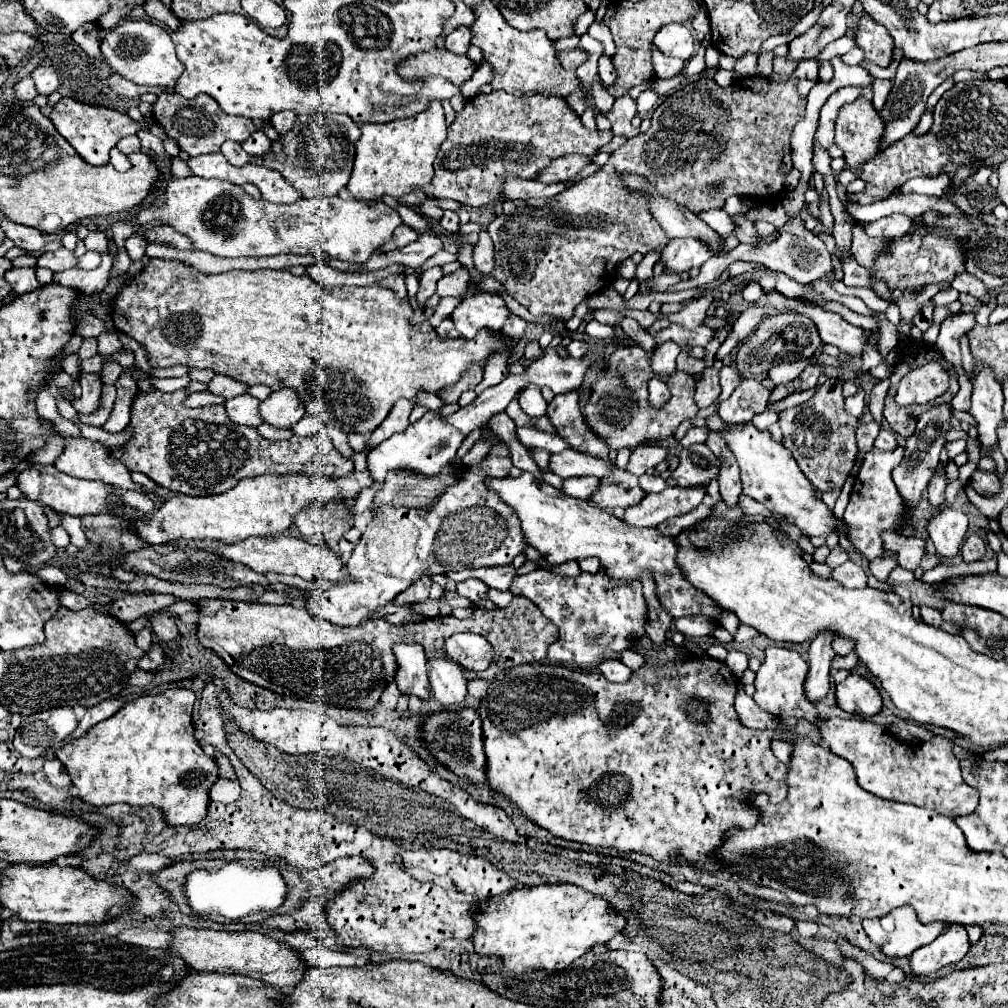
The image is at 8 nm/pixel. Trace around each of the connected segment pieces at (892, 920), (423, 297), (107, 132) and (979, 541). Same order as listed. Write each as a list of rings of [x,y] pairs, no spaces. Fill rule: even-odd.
[[[901,906],[891,910],[883,918],[863,920],[865,934],[869,940],[879,946],[885,956],[911,956],[917,948],[933,942],[941,932],[949,928],[949,924],[943,922],[931,922],[921,924],[917,920],[917,914],[913,908]]]
[[[433,266],[433,268],[429,268],[429,270],[425,270],[423,272],[423,276],[421,276],[421,282],[419,282],[419,292],[417,292],[417,296],[415,296],[415,300],[419,302],[419,306],[425,306],[427,304],[427,300],[435,294],[435,286],[437,286],[437,280],[441,278],[443,274],[441,274],[441,268],[439,266]]]
[[[61,98],[51,114],[49,114],[51,122],[55,124],[57,132],[77,150],[77,154],[93,164],[93,166],[103,166],[109,162],[109,150],[115,148],[115,144],[125,138],[125,136],[131,136],[137,132],[137,128],[145,126],[145,122],[133,122],[127,114],[121,114],[117,110],[109,110],[109,108],[101,108],[101,106],[89,106],[89,104],[81,104],[81,102],[75,102],[71,98]]]
[[[971,534],[963,548],[961,548],[961,556],[963,556],[963,562],[975,562],[975,560],[983,560],[985,558],[985,552],[987,552],[987,542],[985,538],[981,538],[979,534]]]

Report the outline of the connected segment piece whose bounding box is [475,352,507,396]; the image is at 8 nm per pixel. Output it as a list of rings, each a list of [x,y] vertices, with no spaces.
[[[497,352],[497,354],[493,354],[493,356],[487,360],[485,372],[483,372],[483,380],[481,380],[479,386],[475,388],[475,394],[479,396],[485,388],[499,384],[505,376],[507,376],[507,354],[505,354],[505,352]]]

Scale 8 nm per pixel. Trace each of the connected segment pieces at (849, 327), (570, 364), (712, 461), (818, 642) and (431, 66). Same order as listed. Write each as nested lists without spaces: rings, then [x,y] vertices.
[[[771,292],[767,296],[767,306],[773,306],[783,312],[799,312],[799,314],[809,316],[817,324],[823,344],[837,346],[847,358],[853,358],[855,362],[861,360],[865,346],[873,346],[875,350],[879,346],[879,332],[877,330],[865,332],[863,328],[845,322],[839,314],[827,312],[819,306],[809,304],[809,302],[787,300],[783,294]]]
[[[553,342],[545,348],[543,358],[535,360],[529,368],[527,368],[527,386],[529,384],[537,384],[537,386],[549,386],[555,394],[561,392],[571,392],[577,390],[583,382],[585,370],[591,366],[591,362],[595,360],[595,352],[589,352],[585,358],[581,360],[573,360],[573,358],[561,358],[557,354],[557,350],[553,348]]]
[[[693,444],[679,454],[679,466],[671,472],[671,478],[679,486],[709,484],[719,472],[719,460],[705,444]]]
[[[819,634],[807,652],[807,662],[809,662],[809,672],[805,678],[805,696],[813,704],[823,700],[829,692],[829,670],[831,670],[831,660],[835,656],[831,648],[833,636],[829,634]]]
[[[433,50],[427,54],[409,56],[397,66],[397,74],[407,82],[421,82],[427,76],[441,76],[455,86],[463,86],[479,66],[465,54],[453,54],[447,50]]]

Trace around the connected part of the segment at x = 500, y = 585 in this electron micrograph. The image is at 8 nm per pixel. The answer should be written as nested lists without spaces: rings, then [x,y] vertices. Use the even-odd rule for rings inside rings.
[[[499,566],[499,568],[477,568],[477,570],[461,570],[461,572],[451,572],[447,574],[451,576],[455,582],[461,582],[465,578],[479,578],[483,580],[487,586],[497,588],[497,590],[509,590],[511,588],[511,580],[517,576],[515,566]]]

